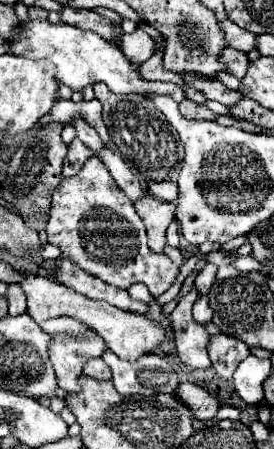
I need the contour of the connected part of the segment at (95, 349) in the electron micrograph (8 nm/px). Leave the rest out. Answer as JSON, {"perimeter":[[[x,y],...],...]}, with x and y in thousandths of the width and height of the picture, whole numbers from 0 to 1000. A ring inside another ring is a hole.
{"perimeter":[[[208,708],[193,717],[172,717],[164,735],[193,748],[179,802],[215,842],[215,860],[252,878],[281,878],[288,873],[281,846],[296,837],[310,806],[347,793],[369,793],[391,775],[339,735],[296,726],[296,717],[259,708]],[[318,753],[325,753],[325,793],[310,784]]]}

